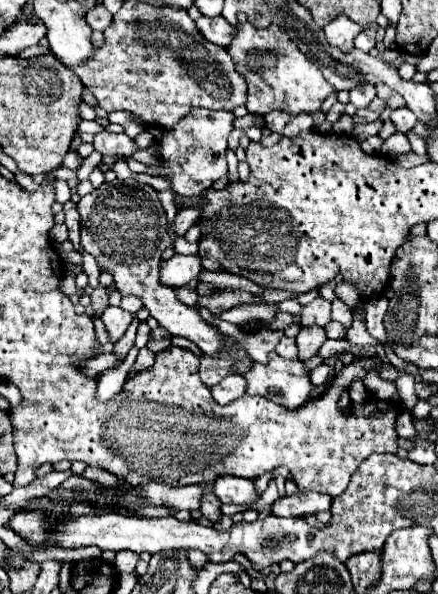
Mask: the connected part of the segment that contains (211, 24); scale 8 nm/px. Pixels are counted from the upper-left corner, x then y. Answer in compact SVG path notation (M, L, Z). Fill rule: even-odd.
M201 16L201 18L197 20L197 28L199 28L199 32L201 32L209 42L219 44L219 46L223 46L223 48L227 48L227 46L233 42L235 34L237 34L237 30L235 30L229 22L225 22L223 16L215 16L215 18L211 18L211 16Z

